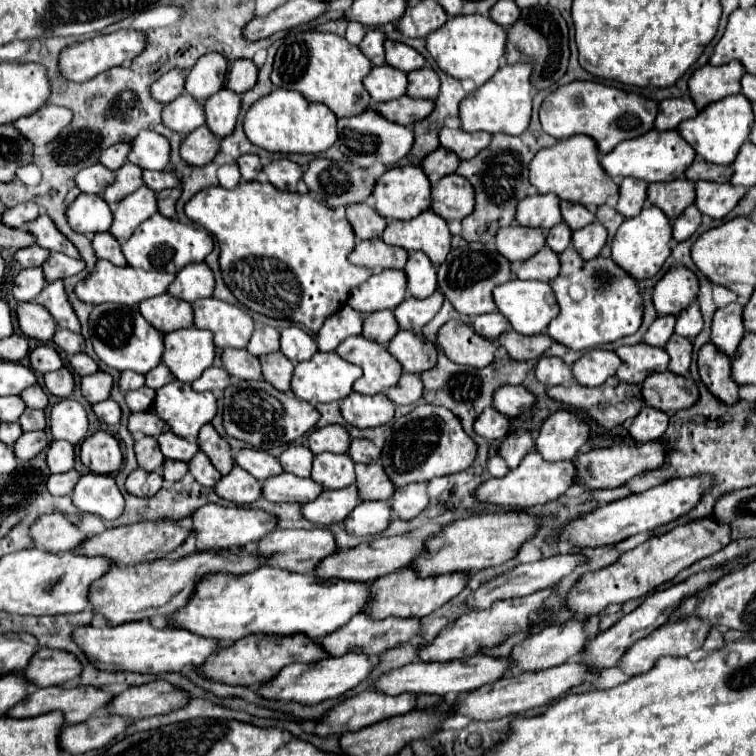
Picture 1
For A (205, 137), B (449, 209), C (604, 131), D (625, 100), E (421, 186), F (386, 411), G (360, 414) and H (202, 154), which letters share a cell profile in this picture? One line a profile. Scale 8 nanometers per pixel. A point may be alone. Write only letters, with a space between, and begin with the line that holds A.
A H
B
C D
E
F G

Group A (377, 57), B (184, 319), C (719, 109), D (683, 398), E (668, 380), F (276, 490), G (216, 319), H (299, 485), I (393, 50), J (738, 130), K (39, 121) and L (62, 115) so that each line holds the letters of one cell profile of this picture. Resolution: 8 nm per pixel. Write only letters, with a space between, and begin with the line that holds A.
A
B
C J
D E
F H
G
I
K L

